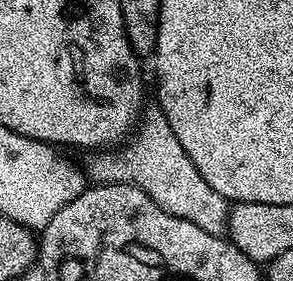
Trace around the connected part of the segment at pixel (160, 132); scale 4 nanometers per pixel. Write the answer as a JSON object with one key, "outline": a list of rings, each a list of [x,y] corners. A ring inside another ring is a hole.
{"outline":[[[158,107],[150,108],[146,109],[133,135],[118,151],[103,150],[92,155],[95,157],[85,165],[86,175],[95,184],[137,186],[145,190],[161,210],[185,218],[185,222],[193,222],[193,226],[201,226],[201,230],[209,230],[209,234],[223,236],[227,230],[229,201],[201,178],[197,166],[193,166],[193,158],[189,158],[181,142],[177,142],[177,134],[173,134],[173,126],[169,126],[165,114]]]}

